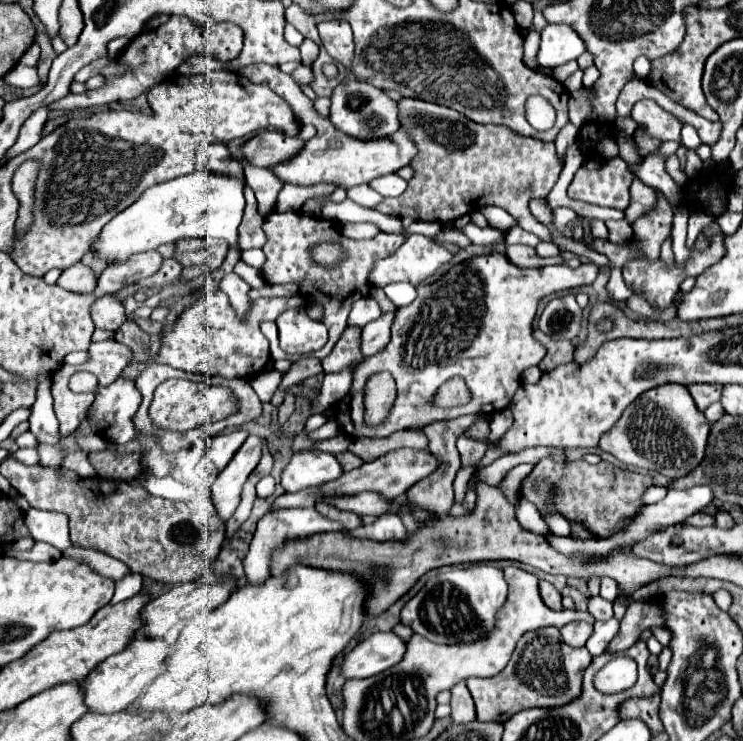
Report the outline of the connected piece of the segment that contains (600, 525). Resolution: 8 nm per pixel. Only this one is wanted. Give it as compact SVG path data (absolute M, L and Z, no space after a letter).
M586 461L554 463L554 471L544 477L540 477L534 467L534 471L526 477L526 481L522 481L520 493L526 499L530 499L540 511L544 507L544 501L548 499L546 495L548 491L540 489L540 481L550 481L558 487L558 495L556 495L558 511L568 519L584 523L584 527L594 537L610 537L610 533L622 529L622 521L626 521L626 517L630 517L630 513L634 513L634 509L640 507L642 493L652 485L650 475L624 471L606 461L600 461L598 465L590 465Z

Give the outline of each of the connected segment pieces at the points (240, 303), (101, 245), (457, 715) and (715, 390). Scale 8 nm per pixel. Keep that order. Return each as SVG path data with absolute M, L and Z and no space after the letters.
M224 275L224 279L220 281L220 291L224 291L234 307L234 311L246 319L248 311L252 309L252 299L248 297L250 293L250 285L244 283L242 277L238 275Z
M194 171L190 175L182 175L182 177L176 177L172 181L158 183L158 185L146 189L146 193L136 203L132 203L128 209L124 209L112 221L108 221L108 225L100 231L96 243L92 245L92 253L96 259L104 261L106 265L114 265L114 263L128 261L136 253L142 253L148 249L158 249L164 243L176 243L178 239L188 239L188 237L224 239L240 251L240 247L238 247L238 225L242 221L242 211L244 211L242 187L244 187L242 179L216 175L210 171Z
M466 683L454 685L450 707L452 707L452 721L454 721L454 723L462 723L462 725L464 725L464 723L476 721L474 701L472 701L472 695L470 695Z
M690 385L690 395L696 401L696 407L700 411L704 411L708 405L712 405L714 401L720 401L720 393L722 393L722 385Z

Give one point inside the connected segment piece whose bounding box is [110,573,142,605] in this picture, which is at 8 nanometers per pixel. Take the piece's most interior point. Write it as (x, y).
(129, 586)

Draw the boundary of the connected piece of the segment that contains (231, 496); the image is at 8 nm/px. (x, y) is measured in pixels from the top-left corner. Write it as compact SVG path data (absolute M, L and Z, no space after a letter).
M248 435L244 445L226 465L226 469L220 471L220 475L216 477L212 485L212 503L216 507L220 521L228 521L234 515L240 503L242 485L260 461L260 445L262 445L260 437Z

